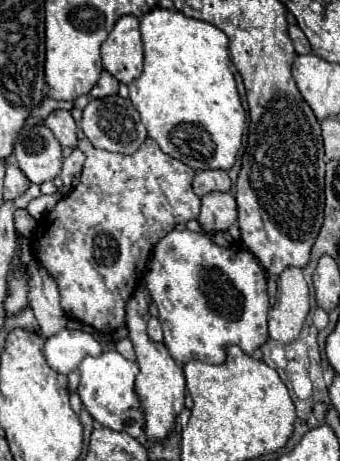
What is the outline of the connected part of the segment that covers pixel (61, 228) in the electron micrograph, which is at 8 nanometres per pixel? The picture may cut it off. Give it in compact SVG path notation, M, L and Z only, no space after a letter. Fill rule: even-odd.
M150 137L132 155L94 149L86 139L82 139L78 147L86 155L80 183L66 197L62 197L48 215L38 221L34 235L34 255L56 279L64 313L94 327L102 335L112 335L126 323L126 301L142 279L152 247L166 233L170 233L180 223L180 219L182 223L188 223L190 219L198 217L200 197L192 191L194 169L162 153L158 143Z

